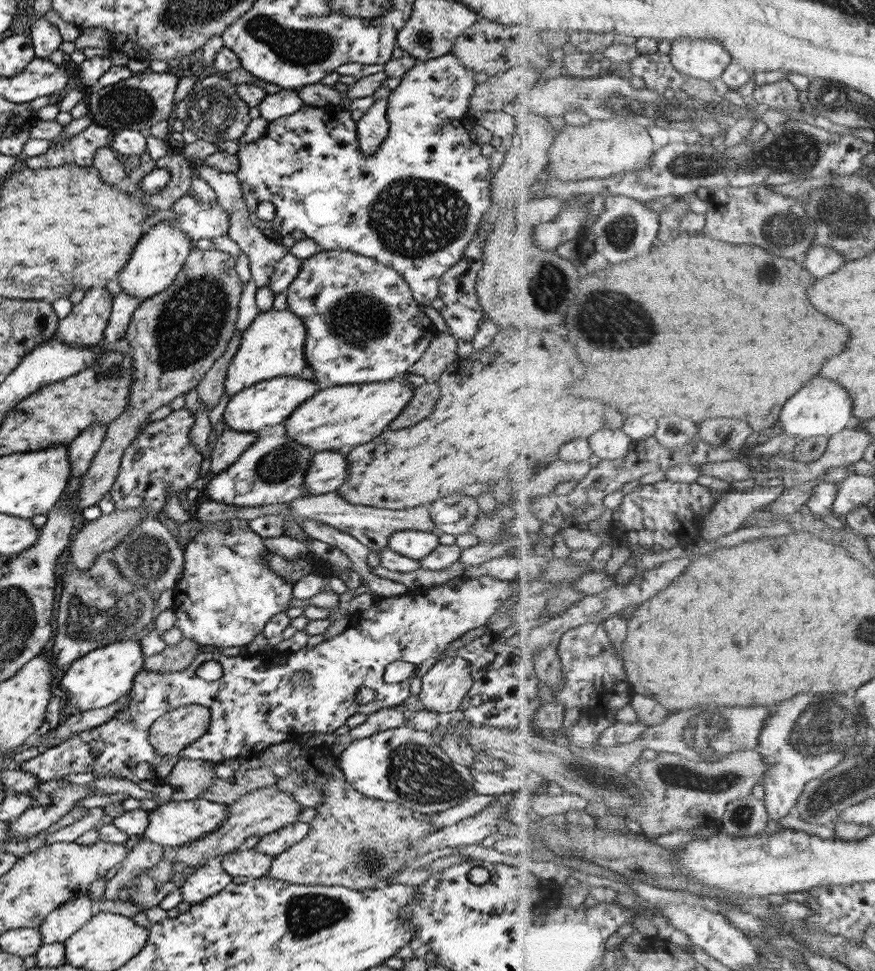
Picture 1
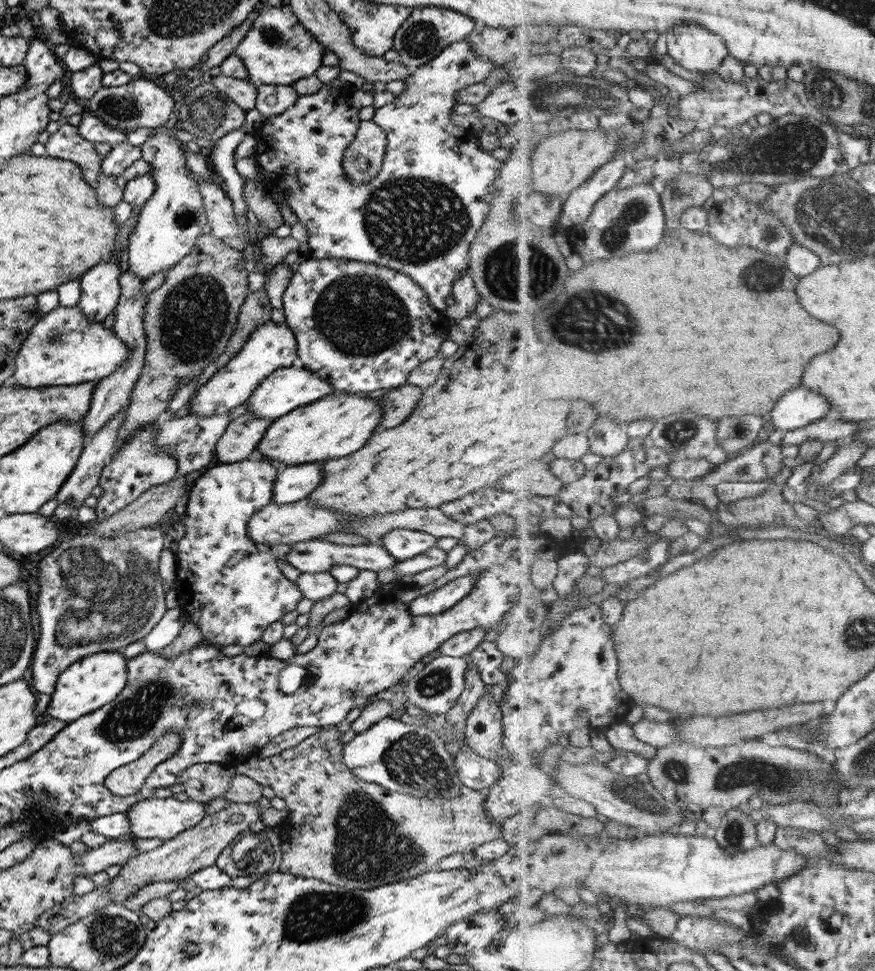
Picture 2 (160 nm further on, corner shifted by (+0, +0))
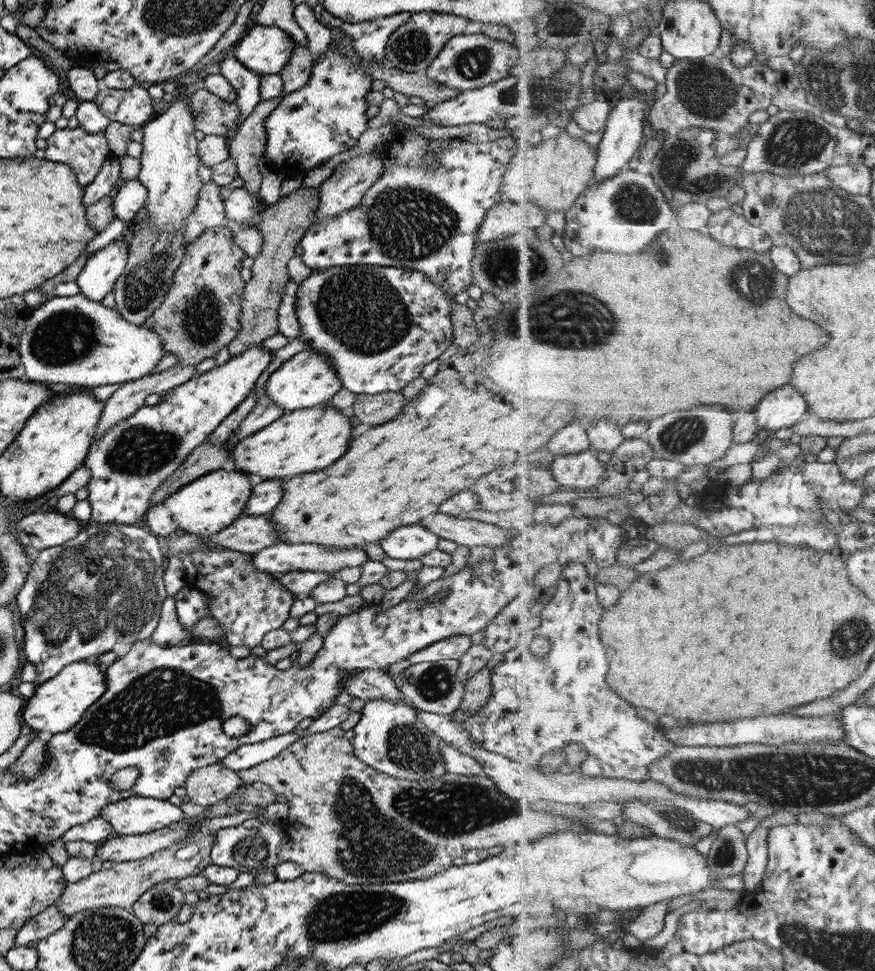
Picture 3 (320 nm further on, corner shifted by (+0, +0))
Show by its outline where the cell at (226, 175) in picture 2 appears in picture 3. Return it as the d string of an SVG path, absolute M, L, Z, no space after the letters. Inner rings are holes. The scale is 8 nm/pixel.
M231 54L220 62L218 70L236 90L234 103L239 107L241 116L236 120L235 126L239 126L251 110L257 109L257 104L261 101L260 75L252 70L247 70Z

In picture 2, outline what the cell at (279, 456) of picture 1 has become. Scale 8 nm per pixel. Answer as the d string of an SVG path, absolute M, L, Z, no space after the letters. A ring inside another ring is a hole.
M254 455L245 460L214 465L191 482L183 496L180 506L183 537L175 544L175 590L179 610L186 616L186 621L195 623L201 631L203 642L218 648L237 644L247 646L259 640L261 633L284 614L291 612L301 600L294 581L287 577L276 562L277 557L272 548L253 542L246 536L246 524L249 517L263 506L269 504L272 495L272 484L277 472L285 467L280 462Z

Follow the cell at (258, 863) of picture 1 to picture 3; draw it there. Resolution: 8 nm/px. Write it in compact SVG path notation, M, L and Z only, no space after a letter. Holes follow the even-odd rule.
M263 820L263 824L257 829L247 830L243 826L229 826L221 828L214 832L214 839L209 851L210 863L217 866L234 868L238 874L248 872L255 875L256 873L265 872L267 866L275 866L278 860L278 844L285 836L284 832L279 830L275 822Z

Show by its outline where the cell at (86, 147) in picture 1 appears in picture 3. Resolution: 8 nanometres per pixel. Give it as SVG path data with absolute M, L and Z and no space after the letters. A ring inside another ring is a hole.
M78 126L55 129L46 138L43 159L67 165L81 187L86 187L113 155L107 149L103 133L87 134Z

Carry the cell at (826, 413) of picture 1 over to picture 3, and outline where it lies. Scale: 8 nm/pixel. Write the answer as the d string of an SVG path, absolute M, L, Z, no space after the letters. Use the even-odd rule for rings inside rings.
M787 383L765 395L754 414L761 429L779 430L793 426L807 417L810 408L801 391Z

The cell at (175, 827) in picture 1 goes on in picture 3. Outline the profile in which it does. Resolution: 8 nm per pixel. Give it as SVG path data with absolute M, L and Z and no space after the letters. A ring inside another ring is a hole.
M127 797L106 804L99 812L99 818L109 823L113 836L149 834L173 822L185 818L177 801L171 799L150 799L147 797Z

